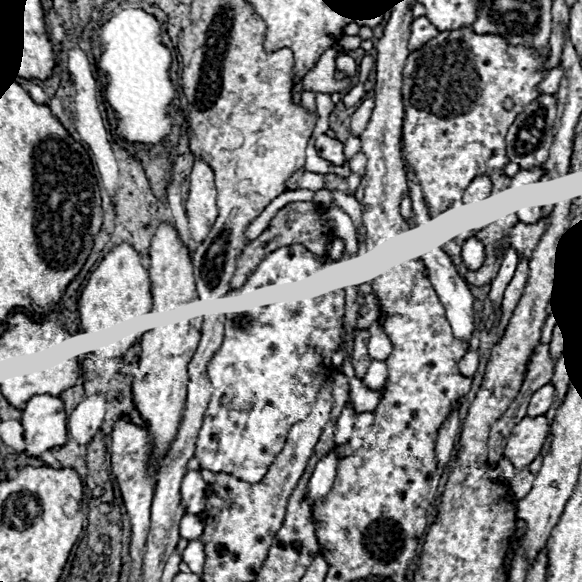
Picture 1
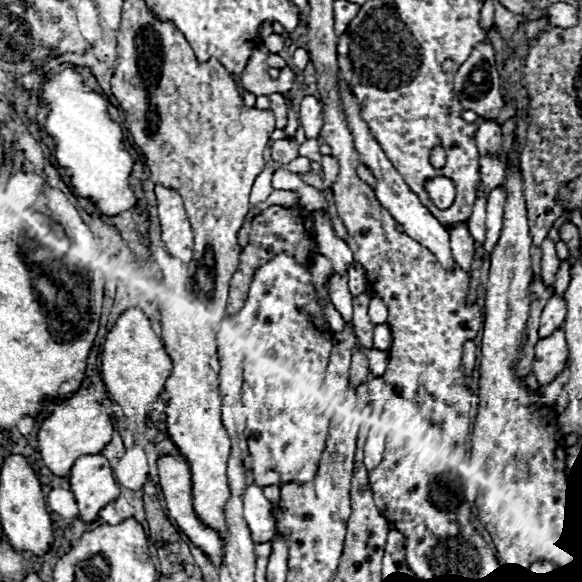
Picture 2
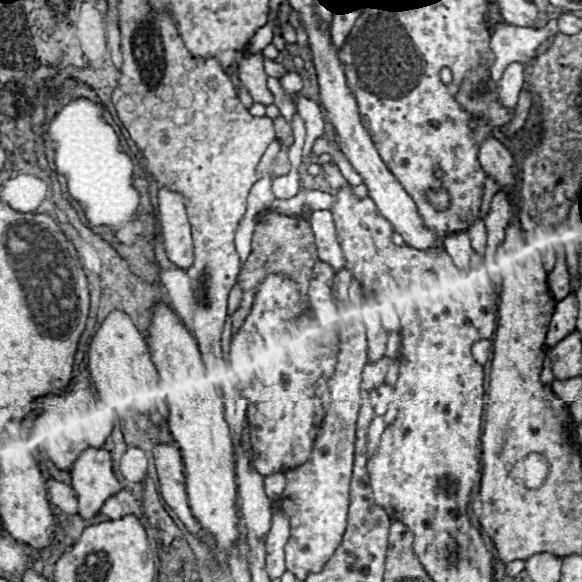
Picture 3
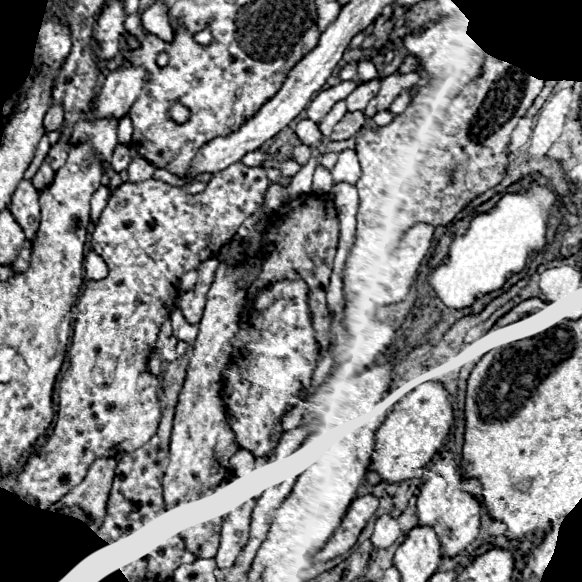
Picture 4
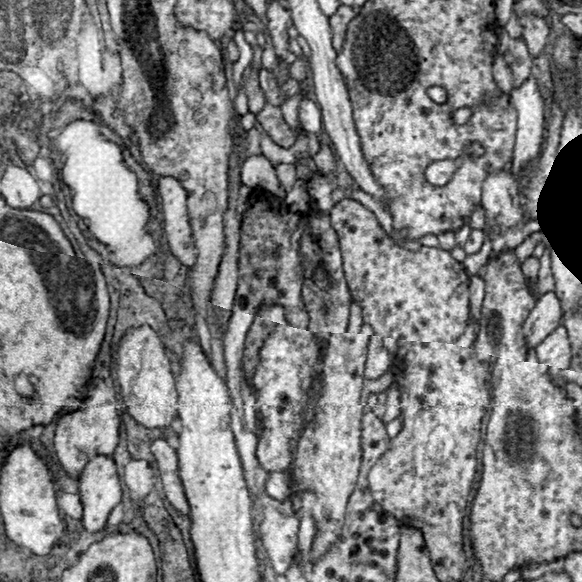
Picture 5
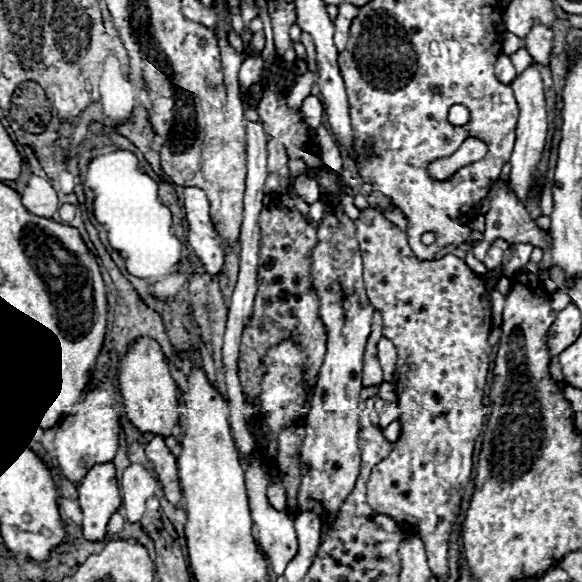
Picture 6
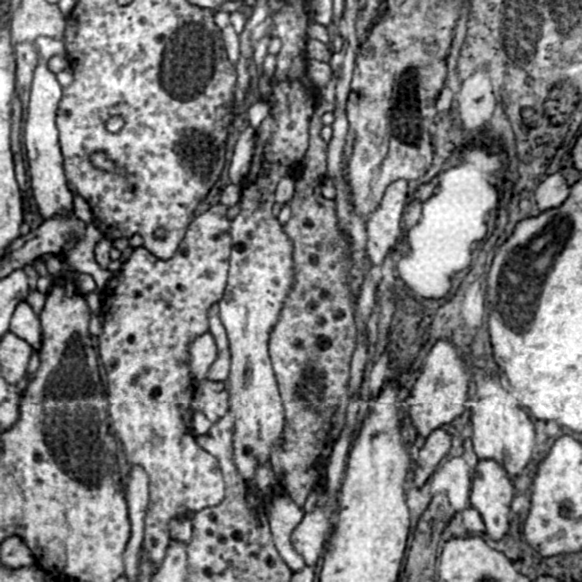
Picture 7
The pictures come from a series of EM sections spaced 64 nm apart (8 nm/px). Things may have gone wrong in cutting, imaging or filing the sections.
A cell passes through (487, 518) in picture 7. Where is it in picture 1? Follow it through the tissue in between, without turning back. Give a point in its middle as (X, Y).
(44, 418)

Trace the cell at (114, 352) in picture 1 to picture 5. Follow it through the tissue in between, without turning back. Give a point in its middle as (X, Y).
(148, 385)

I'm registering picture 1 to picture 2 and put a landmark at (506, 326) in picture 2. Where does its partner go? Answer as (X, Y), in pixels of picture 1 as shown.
(495, 398)

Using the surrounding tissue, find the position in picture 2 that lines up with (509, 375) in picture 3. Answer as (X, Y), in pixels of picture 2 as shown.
(495, 372)

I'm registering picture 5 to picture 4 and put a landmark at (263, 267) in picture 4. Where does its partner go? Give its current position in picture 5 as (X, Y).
(304, 289)

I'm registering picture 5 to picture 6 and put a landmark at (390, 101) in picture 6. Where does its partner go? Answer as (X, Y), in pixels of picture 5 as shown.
(388, 105)

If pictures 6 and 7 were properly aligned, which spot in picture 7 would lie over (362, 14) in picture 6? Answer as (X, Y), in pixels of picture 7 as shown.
(209, 20)

